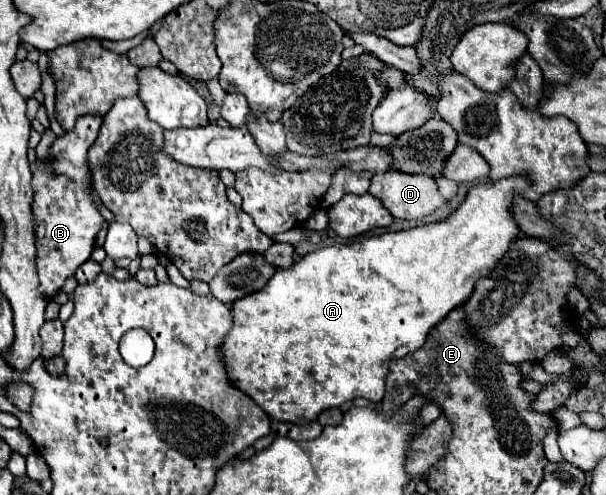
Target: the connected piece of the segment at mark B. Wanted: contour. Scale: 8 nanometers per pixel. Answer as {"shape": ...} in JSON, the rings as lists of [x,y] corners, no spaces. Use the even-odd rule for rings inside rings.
{"shape":[[[93,114],[81,116],[73,130],[59,136],[57,156],[35,160],[31,164],[31,186],[35,192],[31,212],[35,218],[35,268],[39,278],[37,290],[47,298],[53,298],[61,290],[65,278],[75,274],[75,270],[91,258],[95,238],[105,222],[91,198],[93,186],[87,162],[87,152],[97,140],[101,122],[103,118],[97,118]]]}

